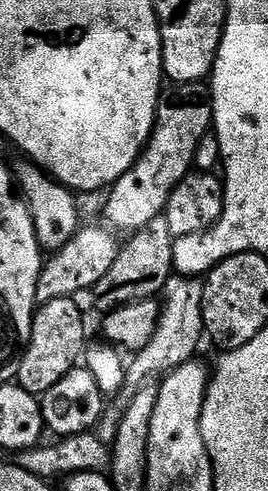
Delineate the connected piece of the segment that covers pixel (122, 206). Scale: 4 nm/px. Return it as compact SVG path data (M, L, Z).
M204 83L178 84L174 92L162 95L157 107L157 124L137 165L108 189L105 220L114 233L134 234L164 213L173 191L194 171L197 151L213 126L213 93Z

